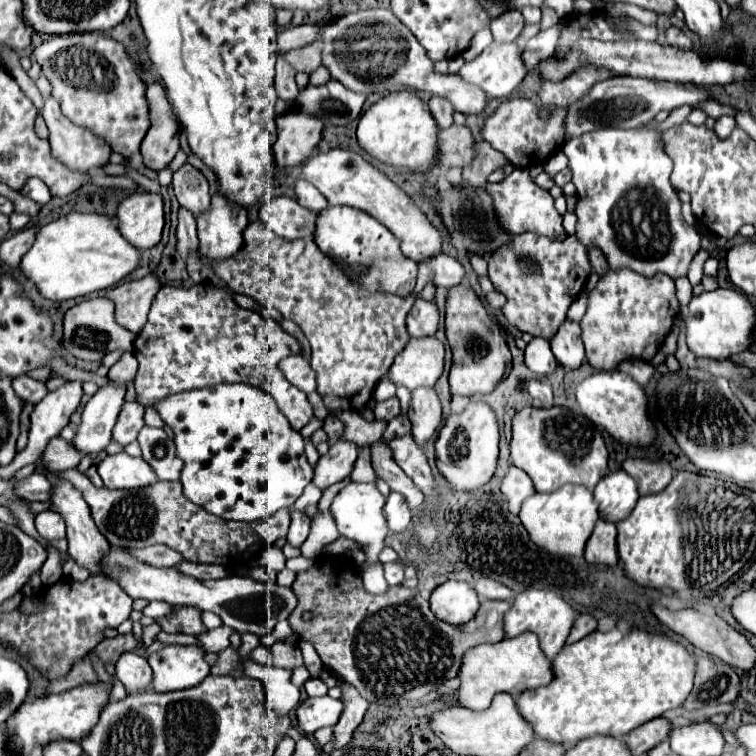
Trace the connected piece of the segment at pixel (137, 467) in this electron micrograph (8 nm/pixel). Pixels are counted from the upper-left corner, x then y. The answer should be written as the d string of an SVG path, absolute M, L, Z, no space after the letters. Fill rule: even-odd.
M127 453L107 455L97 471L107 489L143 489L159 481L147 461Z

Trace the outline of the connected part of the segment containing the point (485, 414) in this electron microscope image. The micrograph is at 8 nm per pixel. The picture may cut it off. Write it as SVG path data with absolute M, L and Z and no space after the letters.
M471 401L463 411L445 419L435 443L437 467L445 479L461 491L473 491L485 485L497 467L499 455L499 423L495 411L483 401Z

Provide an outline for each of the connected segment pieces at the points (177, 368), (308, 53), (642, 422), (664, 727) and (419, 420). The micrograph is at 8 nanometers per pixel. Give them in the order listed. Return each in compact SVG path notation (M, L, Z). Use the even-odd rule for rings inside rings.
M165 285L153 301L145 329L141 329L135 339L139 371L133 383L137 401L145 407L153 407L173 393L219 383L247 383L271 393L279 411L289 419L291 427L299 431L313 417L313 409L303 391L277 379L281 377L277 363L291 353L301 353L299 343L287 335L279 323L265 319L261 313L241 309L229 289L213 285Z
M311 43L301 49L293 49L293 51L283 53L283 59L287 59L295 71L313 73L321 65L321 49L317 43Z
M597 371L577 385L577 403L584 417L597 428L607 429L615 439L633 445L649 445L655 437L653 423L647 417L645 391L621 371Z
M659 717L659 719L651 719L651 721L639 725L631 733L627 733L623 739L625 739L631 755L641 755L641 753L647 753L649 749L653 749L659 741L667 739L669 731L671 731L671 721L667 721L665 717Z
M417 389L411 393L409 421L415 443L419 449L425 449L425 443L433 437L441 423L441 405L433 389Z

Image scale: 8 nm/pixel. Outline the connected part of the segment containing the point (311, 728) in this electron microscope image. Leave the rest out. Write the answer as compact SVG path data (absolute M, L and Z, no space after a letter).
M329 695L305 699L297 709L299 729L305 733L315 733L321 727L335 725L341 717L341 711L343 711L341 699L331 699Z

